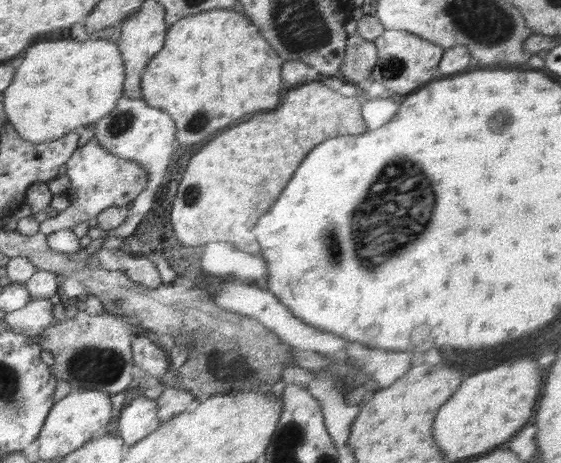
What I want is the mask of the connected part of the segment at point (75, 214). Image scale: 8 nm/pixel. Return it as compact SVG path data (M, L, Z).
M94 138L79 148L66 165L72 182L72 187L67 191L71 205L55 218L49 217L41 223L39 231L48 236L62 229L75 227L93 217L98 218L105 210L112 207L129 205L150 185L150 173L140 163L111 153Z

